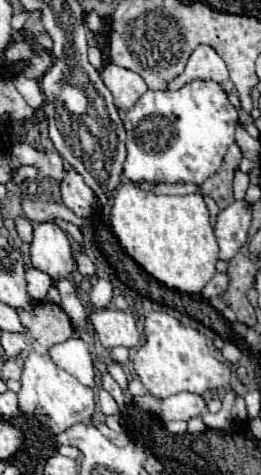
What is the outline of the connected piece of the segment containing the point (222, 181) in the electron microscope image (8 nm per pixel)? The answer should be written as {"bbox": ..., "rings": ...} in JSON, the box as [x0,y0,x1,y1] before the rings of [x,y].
{"bbox":[200,144,242,210],"rings":[[[232,144],[234,146],[234,154],[232,154],[232,160],[224,160],[222,168],[218,170],[218,174],[214,174],[212,178],[208,178],[202,186],[200,186],[200,192],[204,196],[210,196],[218,206],[220,210],[228,208],[232,202],[234,202],[234,192],[232,192],[232,180],[234,180],[234,172],[240,164],[240,158],[242,158],[242,152],[238,150],[238,144]]]}

